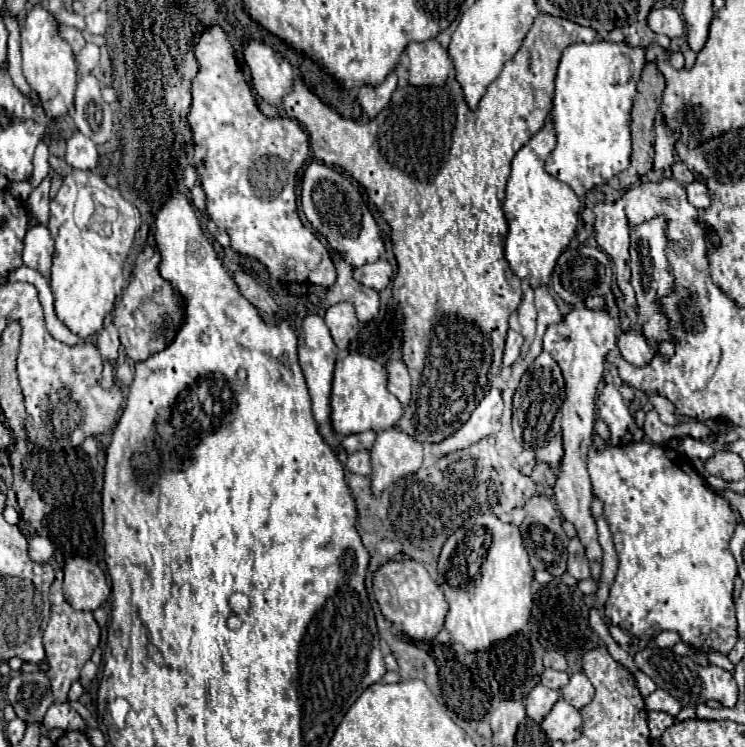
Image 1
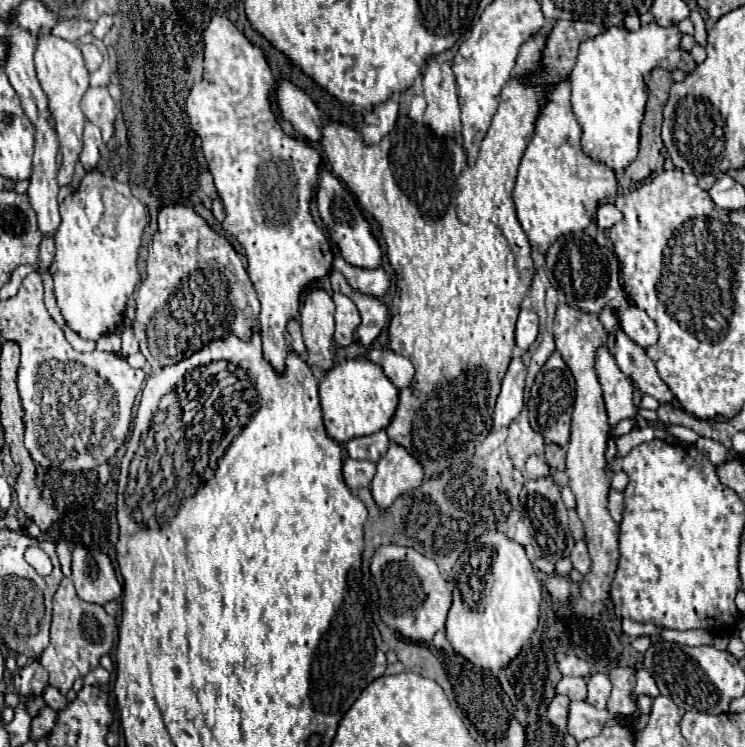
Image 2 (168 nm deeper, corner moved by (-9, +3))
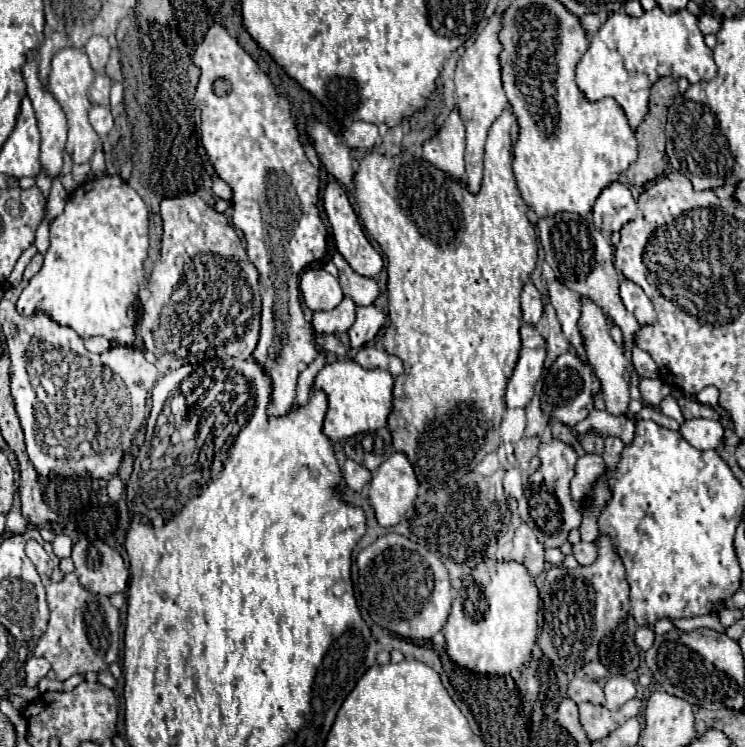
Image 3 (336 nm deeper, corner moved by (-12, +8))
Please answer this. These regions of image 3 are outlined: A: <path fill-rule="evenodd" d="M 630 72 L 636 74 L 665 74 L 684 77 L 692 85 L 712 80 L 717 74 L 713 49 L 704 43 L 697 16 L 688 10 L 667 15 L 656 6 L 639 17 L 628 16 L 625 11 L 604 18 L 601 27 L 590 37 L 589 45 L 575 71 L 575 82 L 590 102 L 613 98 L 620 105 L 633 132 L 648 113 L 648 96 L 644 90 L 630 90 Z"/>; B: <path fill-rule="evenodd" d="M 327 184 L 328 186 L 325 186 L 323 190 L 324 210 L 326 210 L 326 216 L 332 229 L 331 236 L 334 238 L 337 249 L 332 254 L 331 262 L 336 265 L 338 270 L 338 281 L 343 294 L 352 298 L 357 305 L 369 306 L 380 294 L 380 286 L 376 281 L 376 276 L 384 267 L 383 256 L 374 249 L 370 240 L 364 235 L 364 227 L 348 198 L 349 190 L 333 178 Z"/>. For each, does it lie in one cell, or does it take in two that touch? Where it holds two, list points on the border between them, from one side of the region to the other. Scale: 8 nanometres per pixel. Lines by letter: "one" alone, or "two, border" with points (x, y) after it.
A: one
B: two, border (337, 250), (356, 272), (375, 279)

